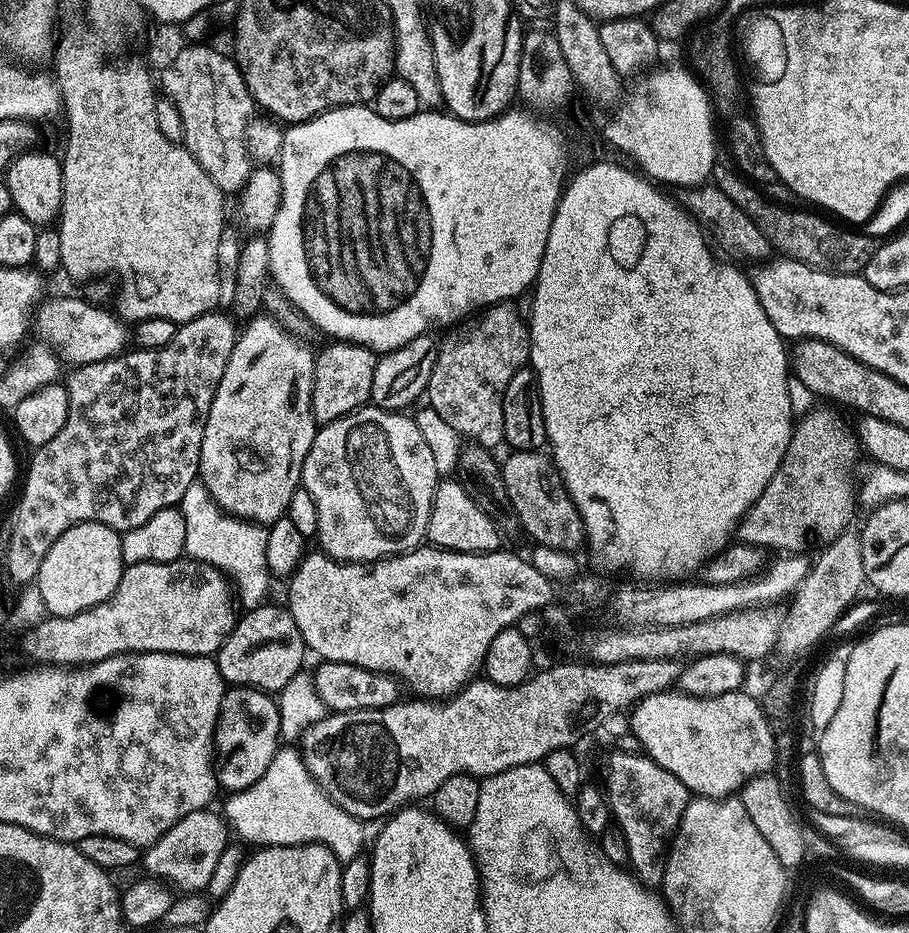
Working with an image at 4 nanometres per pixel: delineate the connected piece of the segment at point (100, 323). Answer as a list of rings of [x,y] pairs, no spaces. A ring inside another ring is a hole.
[[[62,296],[39,313],[38,328],[40,324],[40,332],[45,336],[41,337],[58,349],[61,361],[68,366],[102,362],[118,356],[129,347],[128,332],[124,329],[126,324],[115,311],[107,312],[106,309],[87,298],[79,300],[76,296]]]

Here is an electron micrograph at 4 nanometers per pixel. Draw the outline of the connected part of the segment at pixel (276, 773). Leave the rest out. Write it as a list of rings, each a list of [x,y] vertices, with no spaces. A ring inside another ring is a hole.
[[[292,746],[278,748],[265,774],[254,786],[226,798],[222,807],[225,823],[241,841],[246,840],[252,846],[321,844],[338,862],[348,863],[365,849],[365,825],[321,790],[320,784],[309,774],[303,757],[294,749]]]

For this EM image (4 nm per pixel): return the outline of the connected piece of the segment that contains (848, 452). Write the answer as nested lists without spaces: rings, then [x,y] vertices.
[[[820,406],[813,412],[808,412],[804,417],[795,421],[790,446],[786,446],[786,454],[766,490],[758,494],[758,498],[746,510],[746,514],[736,523],[734,536],[741,544],[754,544],[758,548],[771,550],[780,548],[784,554],[804,554],[817,544],[829,544],[838,538],[849,527],[852,515],[858,511],[858,497],[854,489],[854,480],[848,477],[847,464],[855,458],[858,440],[855,435],[844,425],[844,420],[836,411],[828,406]]]

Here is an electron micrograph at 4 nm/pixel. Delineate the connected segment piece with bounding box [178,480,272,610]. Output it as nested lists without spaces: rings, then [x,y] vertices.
[[[203,481],[192,483],[178,505],[186,519],[185,555],[214,566],[232,583],[243,609],[256,608],[267,601],[272,575],[266,560],[269,529],[251,520],[243,520],[224,511],[209,493]]]

